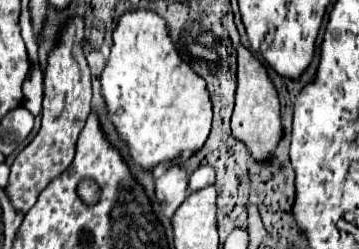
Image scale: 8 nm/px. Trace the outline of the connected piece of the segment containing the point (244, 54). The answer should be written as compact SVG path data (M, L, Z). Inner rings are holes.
M242 44L238 48L236 78L238 78L238 88L236 88L236 106L232 114L232 136L246 146L246 150L256 162L266 162L274 154L274 148L282 138L278 92L268 76L266 66L258 58L254 58L250 50L244 48Z

